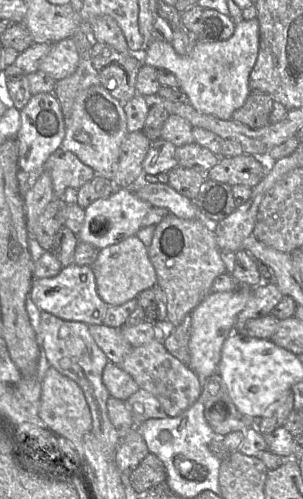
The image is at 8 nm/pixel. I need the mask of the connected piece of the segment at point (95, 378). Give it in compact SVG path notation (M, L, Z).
M41 312L40 325L43 346L51 367L76 382L82 389L92 417L92 432L101 443L102 450L115 462L117 429L107 412L110 394L103 384L102 373L108 363L104 352L98 347L89 332L89 325L82 322L65 321L48 312Z

